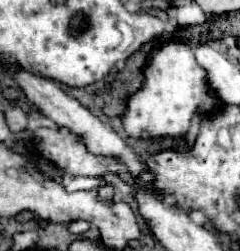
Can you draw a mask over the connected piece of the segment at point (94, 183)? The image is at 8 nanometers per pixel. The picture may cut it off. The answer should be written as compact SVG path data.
M73 177L65 187L69 191L81 191L81 189L97 189L101 185L101 179L97 177Z

